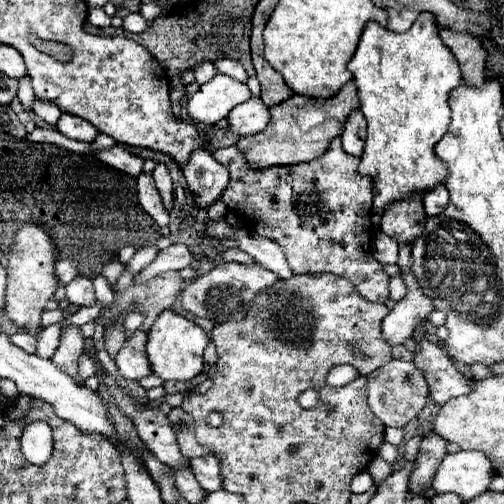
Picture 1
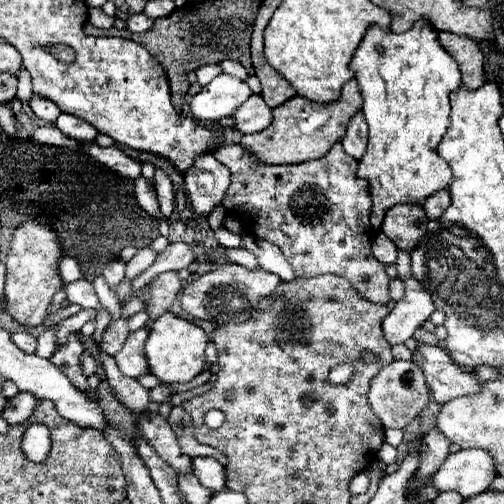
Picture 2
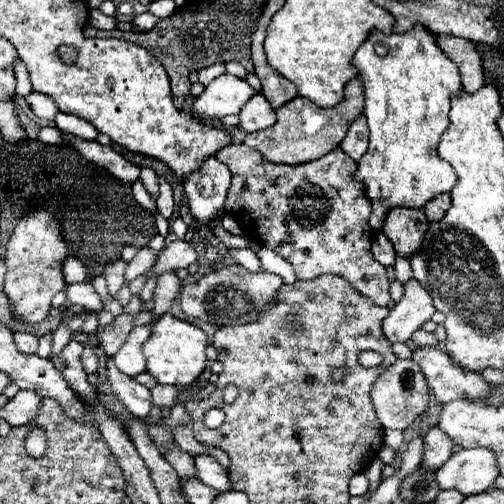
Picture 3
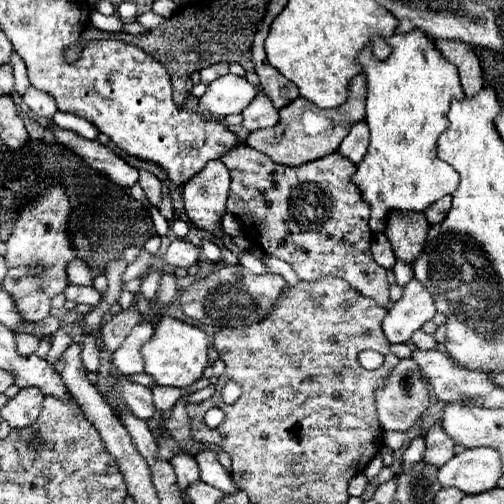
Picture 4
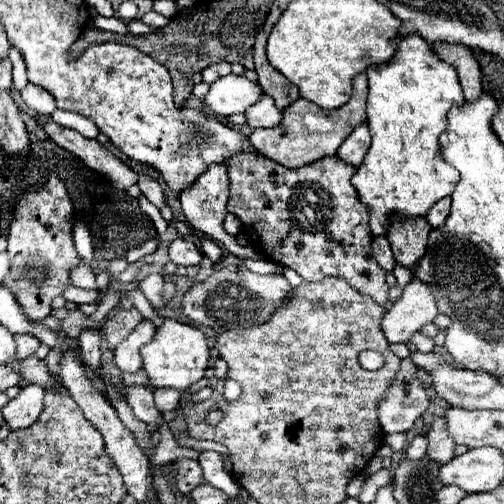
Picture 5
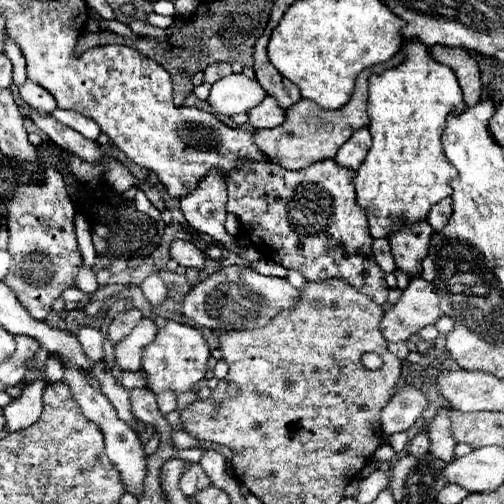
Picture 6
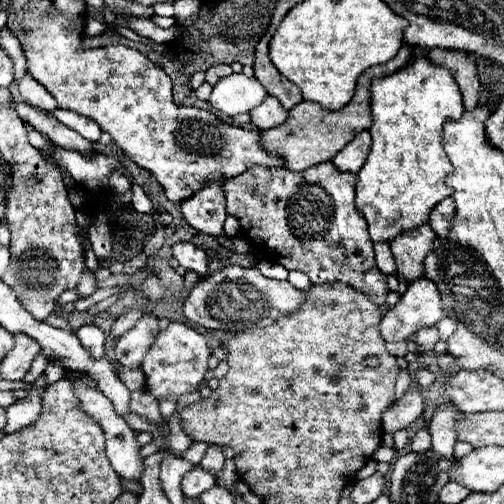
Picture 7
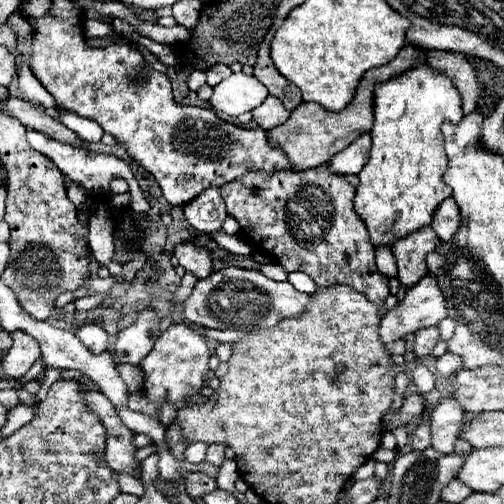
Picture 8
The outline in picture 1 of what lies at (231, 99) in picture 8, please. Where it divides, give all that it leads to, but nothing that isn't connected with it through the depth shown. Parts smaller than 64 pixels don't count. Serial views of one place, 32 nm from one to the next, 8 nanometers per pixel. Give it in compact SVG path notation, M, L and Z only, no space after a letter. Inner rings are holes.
M218 74L208 84L200 86L200 90L190 98L188 114L194 122L216 124L226 118L234 106L246 102L250 96L252 94L244 82Z

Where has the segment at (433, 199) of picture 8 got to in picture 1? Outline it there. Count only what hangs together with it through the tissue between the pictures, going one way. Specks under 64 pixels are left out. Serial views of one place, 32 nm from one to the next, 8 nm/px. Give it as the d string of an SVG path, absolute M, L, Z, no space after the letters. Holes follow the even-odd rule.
M420 14L418 20L412 24L408 32L396 34L388 28L382 28L376 22L368 22L358 50L354 58L348 64L348 70L354 74L356 86L358 86L358 96L360 96L360 110L364 112L368 120L368 138L366 138L366 148L358 166L360 176L370 176L374 182L374 216L372 224L378 228L384 208L392 202L406 200L414 194L424 196L428 190L434 186L442 186L448 180L448 168L446 164L436 156L434 146L436 142L446 134L446 128L450 124L450 106L448 106L448 94L454 90L460 82L460 68L444 46L444 42L438 36L438 26L434 22L432 14Z

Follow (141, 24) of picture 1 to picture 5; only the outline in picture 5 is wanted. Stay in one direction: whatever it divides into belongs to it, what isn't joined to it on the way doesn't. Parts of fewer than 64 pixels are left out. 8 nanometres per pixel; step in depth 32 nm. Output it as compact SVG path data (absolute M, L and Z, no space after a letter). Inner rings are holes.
M148 12L148 14L142 16L142 22L148 24L148 26L152 26L152 28L162 28L162 26L166 26L166 24L170 22L170 18L160 16L160 14L156 14L156 12Z

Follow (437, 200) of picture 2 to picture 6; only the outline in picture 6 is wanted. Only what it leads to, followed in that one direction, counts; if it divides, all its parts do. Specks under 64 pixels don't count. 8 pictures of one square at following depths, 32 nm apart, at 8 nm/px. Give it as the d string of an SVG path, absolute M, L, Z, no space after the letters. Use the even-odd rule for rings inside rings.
M444 198L432 206L432 210L428 214L428 222L436 232L442 232L444 226L448 224L450 216L452 216L452 198Z

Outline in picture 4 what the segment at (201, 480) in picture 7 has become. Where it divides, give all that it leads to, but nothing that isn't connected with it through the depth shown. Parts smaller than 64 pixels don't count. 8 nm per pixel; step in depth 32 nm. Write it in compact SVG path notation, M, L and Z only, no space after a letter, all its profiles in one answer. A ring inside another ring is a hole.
M180 454L180 456L174 456L172 460L170 460L170 464L174 466L174 470L176 470L176 476L178 476L178 488L182 490L182 492L186 492L188 490L188 486L190 484L194 484L194 482L200 482L200 468L198 468L198 464L196 464L196 460L194 458L190 458L190 456L186 456L186 454Z

